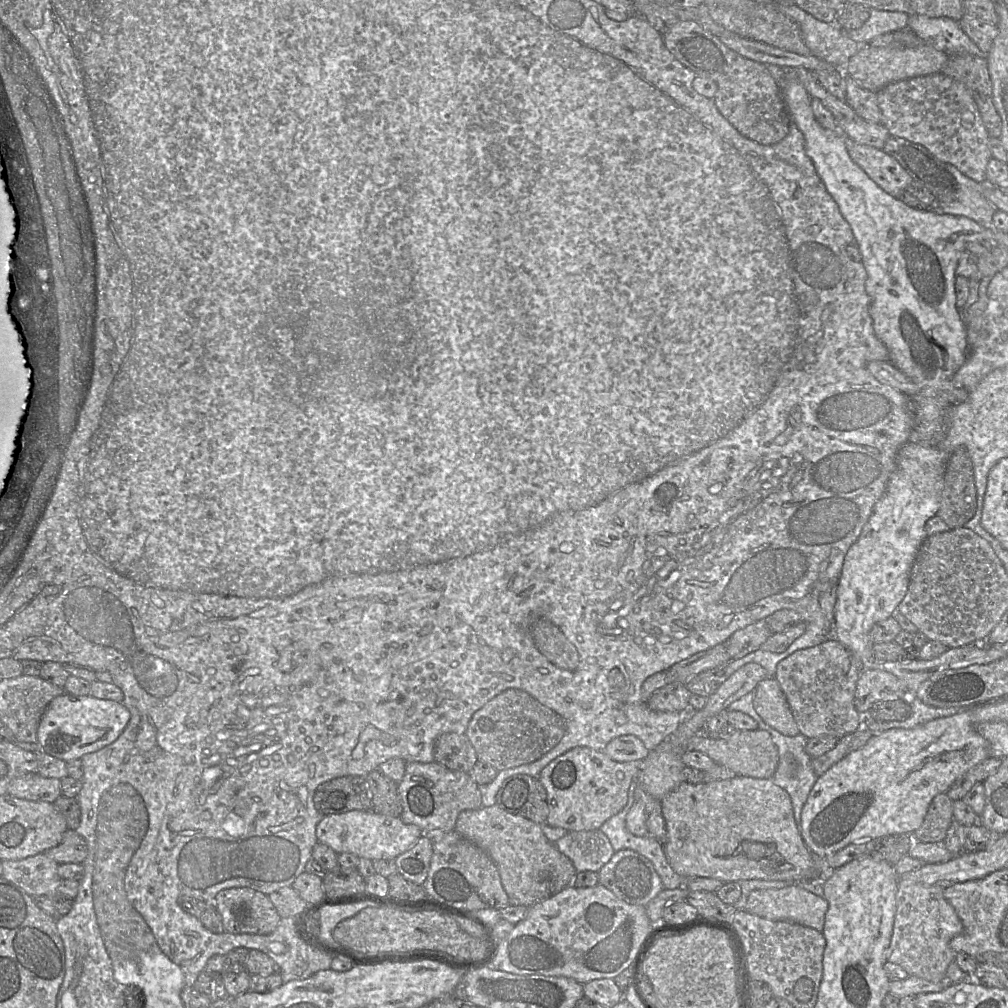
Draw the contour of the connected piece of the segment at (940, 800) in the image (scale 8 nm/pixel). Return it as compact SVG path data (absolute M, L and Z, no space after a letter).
M939 793L932 800L925 819L914 833L914 842L944 841L954 819L954 801L947 793Z

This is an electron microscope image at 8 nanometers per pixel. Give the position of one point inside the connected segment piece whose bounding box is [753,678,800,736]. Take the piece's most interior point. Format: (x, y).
(769, 702)

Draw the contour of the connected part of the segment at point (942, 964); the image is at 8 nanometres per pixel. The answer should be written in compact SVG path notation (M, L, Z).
M899 881L898 890L896 894L896 912L895 912L895 918L894 918L893 932L892 932L892 937L890 941L890 946L887 949L888 961L900 965L911 976L916 976L931 982L946 981L947 968L949 964L954 961L955 954L956 954L956 952L954 952L950 948L949 942L953 937L955 937L956 935L960 934L963 931L963 925L961 923L961 920L956 914L954 908L945 899L943 895L943 889L944 887L937 886L937 885L926 885L926 884L914 882L914 881Z

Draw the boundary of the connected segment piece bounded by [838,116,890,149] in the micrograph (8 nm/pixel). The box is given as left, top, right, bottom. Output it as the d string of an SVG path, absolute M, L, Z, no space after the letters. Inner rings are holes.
M858 116L848 123L838 123L838 129L855 142L877 149L883 149L890 136L888 129L882 124L870 123Z

